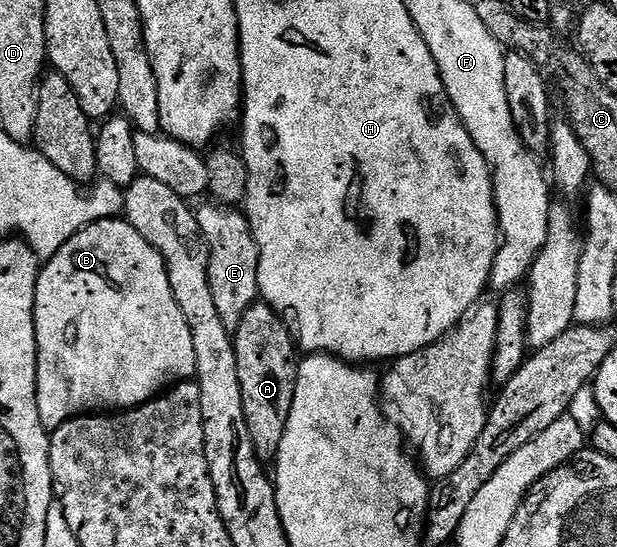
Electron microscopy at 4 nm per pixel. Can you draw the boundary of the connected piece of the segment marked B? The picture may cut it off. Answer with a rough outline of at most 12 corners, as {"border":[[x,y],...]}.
{"border":[[122,218],[36,283],[46,429],[195,377],[165,260]]}

